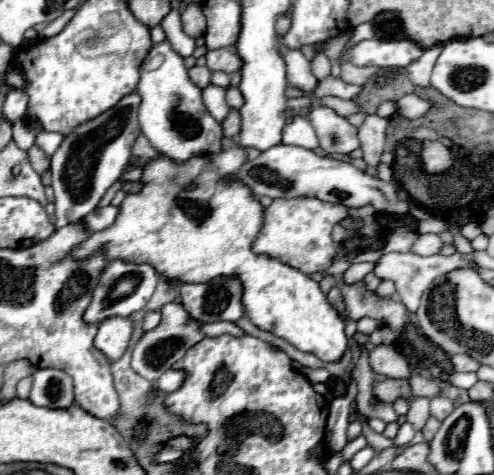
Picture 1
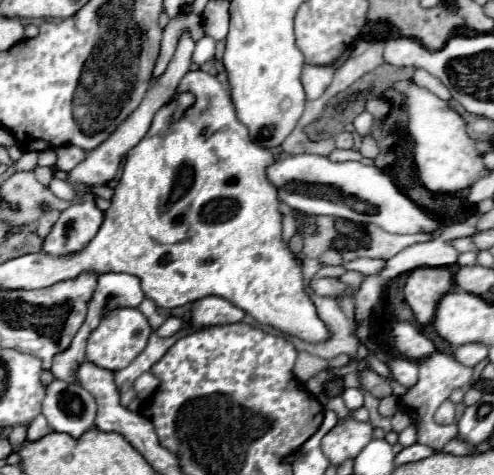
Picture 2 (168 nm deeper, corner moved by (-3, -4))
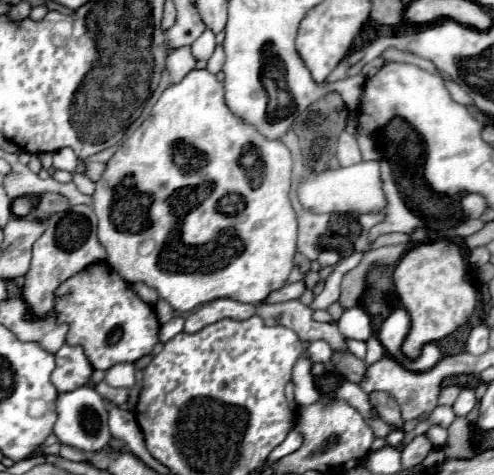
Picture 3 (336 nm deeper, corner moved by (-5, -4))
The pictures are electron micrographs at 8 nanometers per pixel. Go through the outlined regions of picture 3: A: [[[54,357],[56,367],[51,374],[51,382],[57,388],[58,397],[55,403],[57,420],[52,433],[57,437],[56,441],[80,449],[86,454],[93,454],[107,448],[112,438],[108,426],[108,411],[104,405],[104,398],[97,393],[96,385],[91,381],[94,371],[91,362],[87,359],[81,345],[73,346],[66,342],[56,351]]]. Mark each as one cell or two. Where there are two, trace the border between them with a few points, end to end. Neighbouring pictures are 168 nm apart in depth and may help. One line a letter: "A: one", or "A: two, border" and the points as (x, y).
A: two, border (95, 388), (79, 386), (58, 393)

